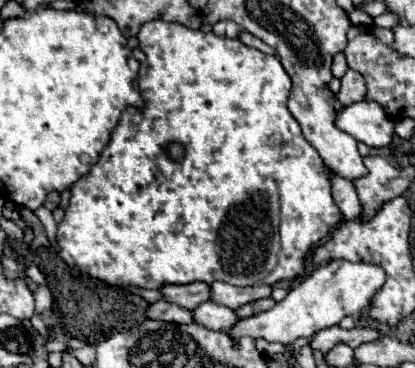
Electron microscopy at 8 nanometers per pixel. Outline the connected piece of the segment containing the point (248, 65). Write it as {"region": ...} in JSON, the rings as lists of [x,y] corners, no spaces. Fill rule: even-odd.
{"region":[[[150,20],[138,32],[140,48],[146,54],[146,62],[140,64],[138,72],[138,88],[144,106],[142,108],[124,108],[118,126],[112,132],[108,146],[104,148],[100,160],[90,168],[86,176],[82,176],[72,186],[72,198],[66,208],[64,220],[58,224],[56,244],[60,258],[76,266],[82,274],[98,278],[112,286],[138,286],[148,290],[160,290],[166,284],[190,284],[190,282],[216,282],[222,280],[234,286],[254,286],[254,284],[276,284],[280,280],[292,280],[304,272],[304,262],[308,252],[330,234],[342,222],[342,214],[332,198],[332,172],[324,166],[318,152],[308,144],[308,140],[300,132],[298,120],[288,110],[288,96],[292,88],[292,80],[282,68],[280,60],[272,54],[264,54],[256,48],[244,46],[238,38],[222,38],[214,32],[190,30],[182,24]],[[178,142],[184,146],[184,156],[180,160],[172,160],[168,156],[168,144]]]}

